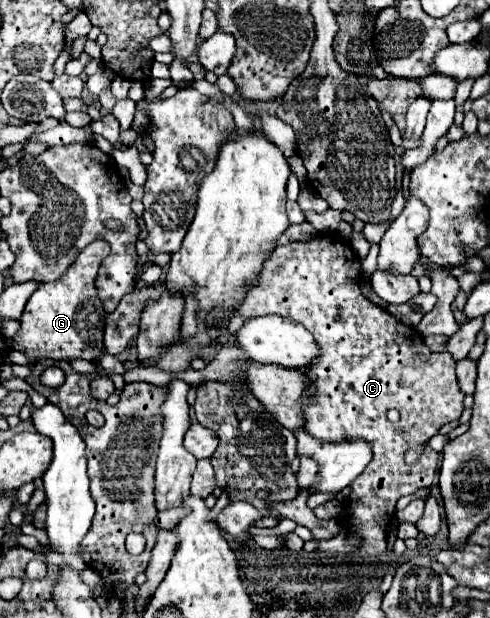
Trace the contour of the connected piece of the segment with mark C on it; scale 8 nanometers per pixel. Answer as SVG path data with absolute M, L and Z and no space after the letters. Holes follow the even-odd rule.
M321 234L305 240L291 242L285 246L277 246L271 258L265 262L261 282L251 288L245 302L241 304L243 320L254 317L276 314L287 316L299 324L303 324L317 340L321 348L319 360L311 368L307 368L307 376L311 378L311 390L305 400L305 428L307 432L321 442L341 442L351 438L363 438L373 446L373 460L365 468L365 472L351 484L349 510L351 516L343 522L351 534L361 536L361 546L353 552L355 556L381 556L387 552L387 526L395 516L395 504L401 496L415 494L421 488L429 488L433 484L439 454L429 448L429 440L441 430L443 424L453 422L463 412L463 392L457 384L455 376L455 360L447 356L447 352L431 352L423 336L397 322L387 310L369 302L357 284L359 278L359 256L351 244L337 236ZM395 408L401 414L399 422L387 420L387 410ZM423 446L423 454L413 466L405 464L405 452Z

